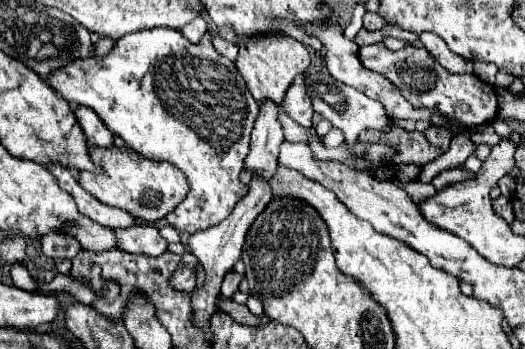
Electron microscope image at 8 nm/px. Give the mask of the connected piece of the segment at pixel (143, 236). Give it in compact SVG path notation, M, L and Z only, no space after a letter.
M136 224L126 230L116 228L118 248L132 254L144 254L156 258L168 250L168 242L160 236L156 226L150 224Z

